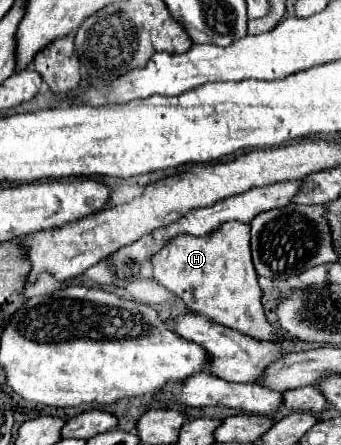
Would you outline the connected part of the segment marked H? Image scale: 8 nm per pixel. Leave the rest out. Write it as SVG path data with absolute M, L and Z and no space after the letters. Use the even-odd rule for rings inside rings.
M229 222L209 236L177 236L153 256L153 278L179 296L195 314L203 314L221 326L253 336L255 340L285 340L265 316L261 288L251 262L249 224Z

